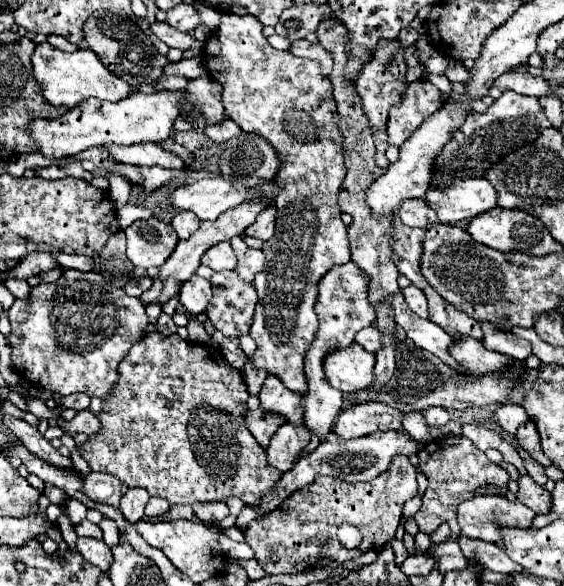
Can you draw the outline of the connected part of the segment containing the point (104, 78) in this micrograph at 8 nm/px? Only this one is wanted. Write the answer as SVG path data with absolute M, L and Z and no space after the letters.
M45 41L45 43L37 45L37 49L31 57L31 63L33 63L35 79L43 87L45 99L57 107L65 105L67 109L73 109L73 107L77 107L77 103L85 101L89 97L119 101L119 99L129 97L129 93L133 93L133 87L129 83L125 83L121 77L117 77L115 73L111 73L101 63L101 59L97 59L97 55L93 55L93 51L89 51L89 49L75 51L75 53L63 53Z

